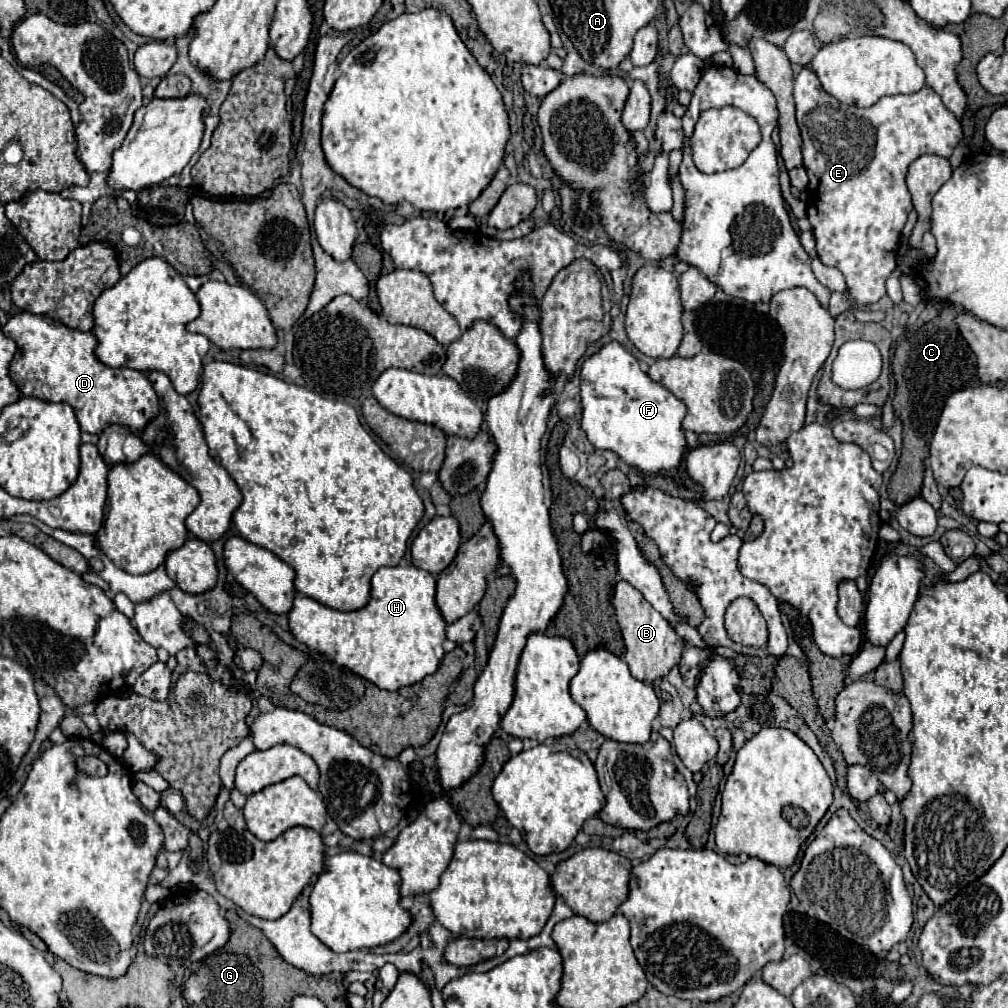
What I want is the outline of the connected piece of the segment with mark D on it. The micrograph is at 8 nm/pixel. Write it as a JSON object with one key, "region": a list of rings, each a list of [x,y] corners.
{"region":[[[25,311],[13,315],[1,331],[17,343],[17,353],[9,363],[9,377],[17,383],[21,395],[71,405],[81,431],[101,433],[109,425],[125,425],[139,433],[159,413],[159,399],[149,379],[129,367],[113,369],[103,365],[93,353],[97,339],[91,331],[83,333]]]}

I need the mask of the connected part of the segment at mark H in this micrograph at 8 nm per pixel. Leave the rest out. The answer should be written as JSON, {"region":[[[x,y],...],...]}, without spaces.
{"region":[[[395,565],[395,567],[381,567],[373,579],[371,579],[371,597],[369,603],[355,611],[335,611],[331,607],[321,605],[319,601],[295,595],[293,607],[289,611],[289,629],[293,637],[299,643],[305,643],[309,649],[315,649],[331,659],[335,659],[339,665],[349,667],[353,673],[361,675],[363,679],[375,683],[379,689],[397,691],[401,687],[413,685],[421,681],[423,677],[437,671],[445,641],[445,627],[437,605],[435,605],[435,577],[427,573],[425,569],[413,567],[413,565]]]}

